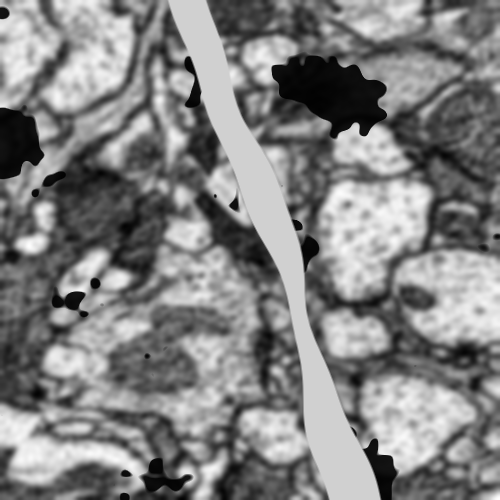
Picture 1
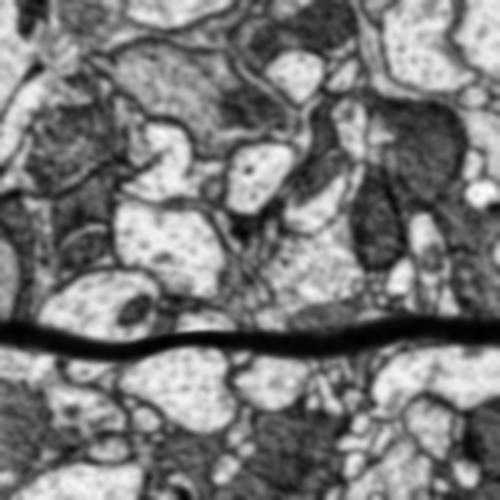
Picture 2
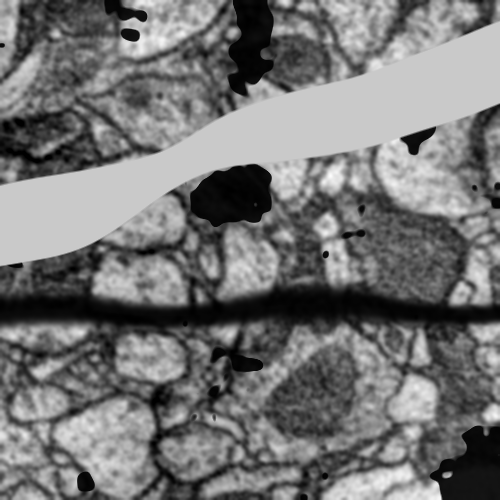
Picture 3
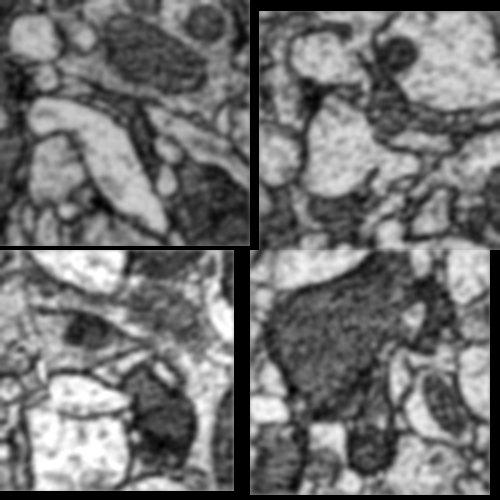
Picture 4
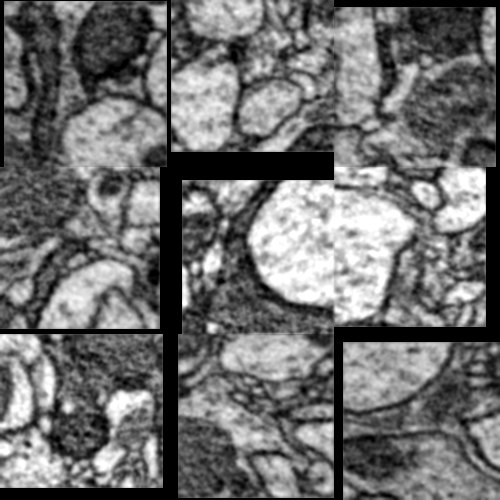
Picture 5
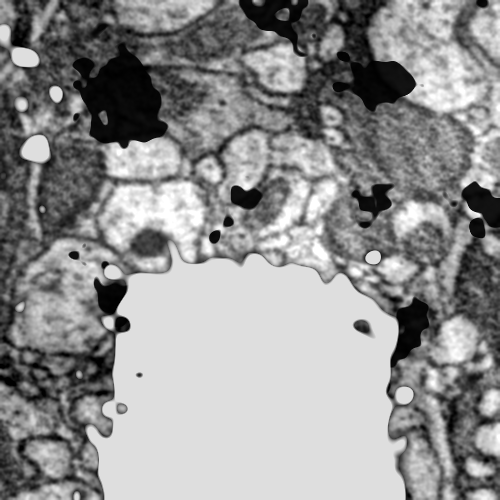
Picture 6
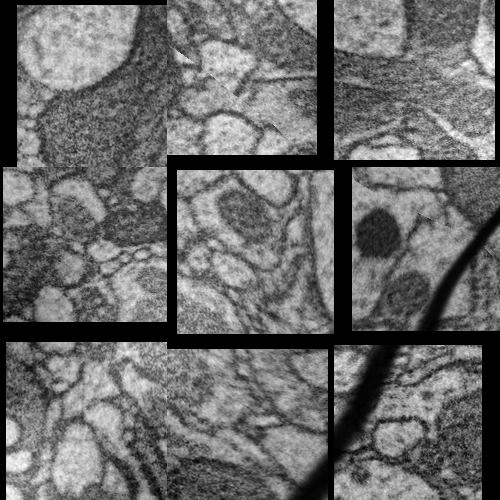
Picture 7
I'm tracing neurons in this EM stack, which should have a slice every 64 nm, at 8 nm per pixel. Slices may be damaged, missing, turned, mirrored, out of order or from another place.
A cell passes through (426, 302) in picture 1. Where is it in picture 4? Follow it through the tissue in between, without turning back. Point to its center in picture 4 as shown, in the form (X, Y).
(439, 52)

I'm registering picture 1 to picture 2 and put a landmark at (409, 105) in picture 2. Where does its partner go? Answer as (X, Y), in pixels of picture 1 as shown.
(108, 125)

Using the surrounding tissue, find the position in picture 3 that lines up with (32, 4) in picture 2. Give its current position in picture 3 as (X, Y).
(28, 44)

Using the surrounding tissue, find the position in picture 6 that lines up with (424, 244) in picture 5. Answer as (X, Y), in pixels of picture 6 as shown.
(212, 222)

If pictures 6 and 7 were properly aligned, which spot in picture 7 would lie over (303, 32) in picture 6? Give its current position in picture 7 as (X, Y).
(207, 29)

